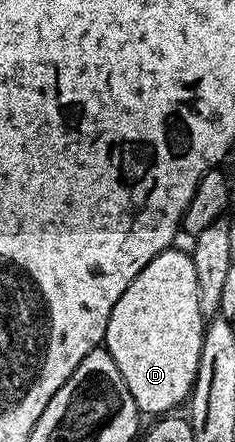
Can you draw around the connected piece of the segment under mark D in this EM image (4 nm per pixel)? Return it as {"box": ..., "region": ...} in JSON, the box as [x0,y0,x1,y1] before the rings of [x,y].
{"box":[103,249,206,416],"region":[[[187,249],[163,250],[118,296],[106,324],[103,349],[114,356],[141,415],[164,416],[189,401],[202,352],[206,319],[198,308],[198,272]]]}

